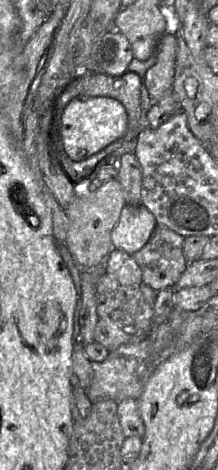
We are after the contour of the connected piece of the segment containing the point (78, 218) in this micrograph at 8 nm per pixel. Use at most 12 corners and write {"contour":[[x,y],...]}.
{"contour":[[118,179],[77,193],[66,243],[81,268],[114,248],[126,204]]}

